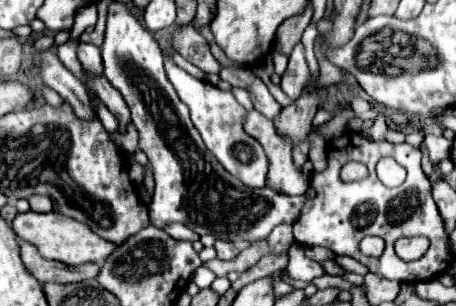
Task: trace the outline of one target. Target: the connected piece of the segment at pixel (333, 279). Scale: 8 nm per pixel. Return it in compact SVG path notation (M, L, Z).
M324 274L320 278L317 278L317 284L314 284L317 289L321 290L327 287L336 287L341 290L351 290L355 285L344 280L341 276L331 276Z

